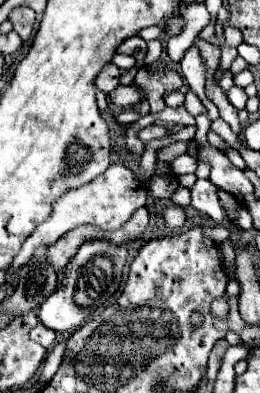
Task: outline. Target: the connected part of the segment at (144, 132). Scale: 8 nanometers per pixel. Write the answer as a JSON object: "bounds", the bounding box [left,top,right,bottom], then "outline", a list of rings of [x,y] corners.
{"bounds":[138,124,172,142],"outline":[[[152,124],[152,126],[142,128],[140,134],[138,134],[138,138],[140,138],[142,142],[152,142],[152,140],[164,140],[164,138],[168,138],[170,134],[172,134],[172,132],[168,132],[164,126]]]}

